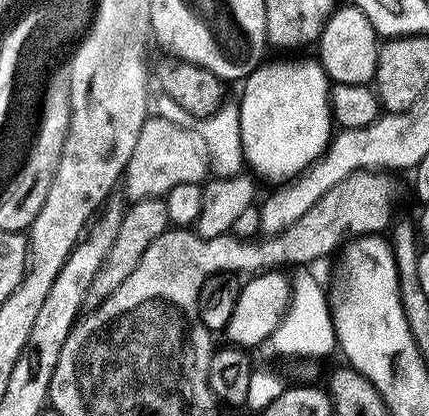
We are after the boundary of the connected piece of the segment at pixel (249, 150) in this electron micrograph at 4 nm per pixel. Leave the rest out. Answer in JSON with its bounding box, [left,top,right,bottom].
[238,59,334,182]

